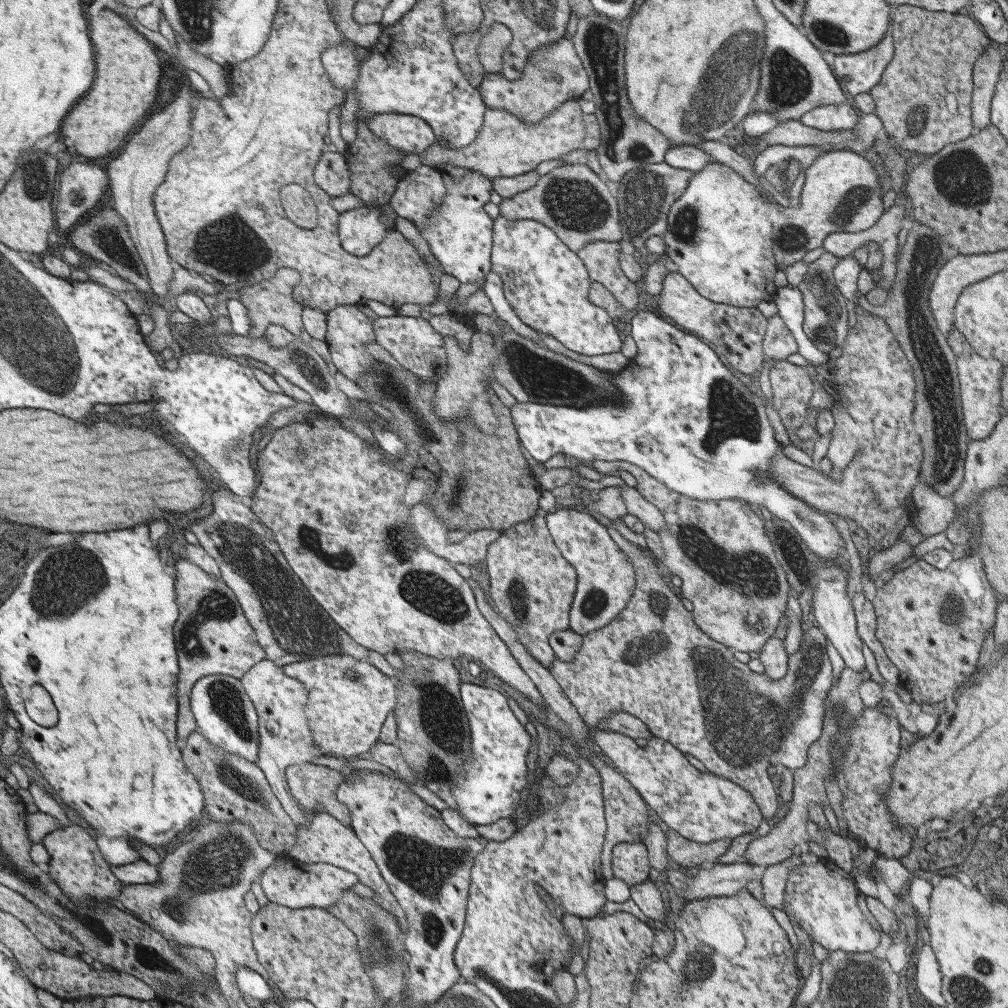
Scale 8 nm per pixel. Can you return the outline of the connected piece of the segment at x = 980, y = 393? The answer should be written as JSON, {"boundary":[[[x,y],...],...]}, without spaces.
{"boundary":[[[952,324],[950,332],[945,334],[945,338],[946,343],[952,350],[951,352],[953,352],[953,356],[955,356],[959,396],[966,435],[969,440],[979,441],[994,430],[994,426],[999,420],[999,412],[1002,412],[1001,380],[1006,369],[999,363],[999,360],[985,359],[975,354],[971,345],[965,340],[961,331],[955,328],[954,324]]]}

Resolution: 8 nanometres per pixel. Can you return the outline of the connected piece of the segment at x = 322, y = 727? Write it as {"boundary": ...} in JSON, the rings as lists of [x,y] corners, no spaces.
{"boundary":[[[346,654],[303,658],[299,662],[283,666],[283,668],[289,676],[304,682],[310,690],[310,702],[307,703],[306,712],[315,742],[323,749],[325,755],[340,759],[353,756],[353,754],[363,754],[369,750],[369,746],[379,736],[379,728],[381,728],[383,720],[387,718],[387,712],[395,706],[395,690],[386,675],[375,669],[369,662]]]}

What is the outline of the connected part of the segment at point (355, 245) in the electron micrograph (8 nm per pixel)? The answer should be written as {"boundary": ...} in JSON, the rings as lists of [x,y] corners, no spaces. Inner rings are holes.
{"boundary":[[[377,207],[355,208],[339,216],[340,239],[348,253],[362,257],[386,238],[389,228],[382,222]]]}

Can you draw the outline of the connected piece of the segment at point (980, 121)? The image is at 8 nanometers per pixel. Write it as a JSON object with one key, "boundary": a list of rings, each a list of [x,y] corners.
{"boundary":[[[990,45],[978,56],[973,68],[973,120],[975,128],[990,124],[990,105],[1001,73],[1002,58]]]}

